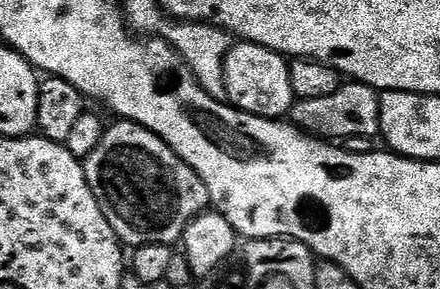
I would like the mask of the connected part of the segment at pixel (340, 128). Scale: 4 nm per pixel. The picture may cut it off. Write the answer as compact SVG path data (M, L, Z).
M344 82L338 87L336 94L297 101L288 116L295 128L301 128L307 136L320 140L327 142L344 142L348 138L370 140L380 133L379 95L379 89L369 88L366 84Z

